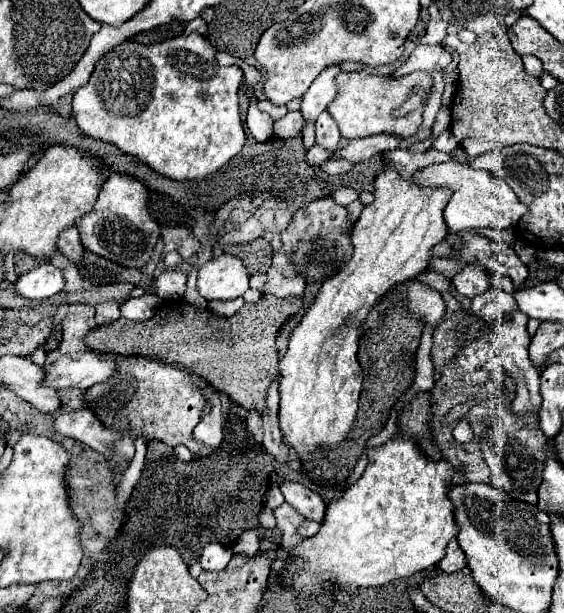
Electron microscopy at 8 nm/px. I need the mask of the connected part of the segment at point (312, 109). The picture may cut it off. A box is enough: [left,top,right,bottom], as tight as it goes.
[302,66,340,120]

